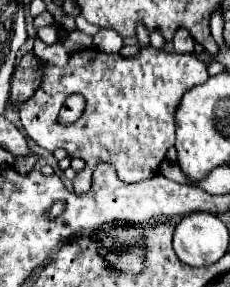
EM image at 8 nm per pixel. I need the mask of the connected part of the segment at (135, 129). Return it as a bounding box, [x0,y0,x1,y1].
[18,45,208,194]

